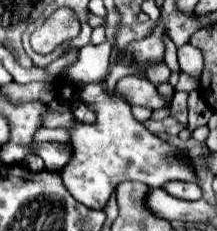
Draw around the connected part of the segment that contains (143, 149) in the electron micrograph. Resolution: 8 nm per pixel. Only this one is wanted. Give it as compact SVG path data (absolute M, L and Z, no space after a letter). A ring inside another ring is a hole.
M89 83L82 87L80 100L97 115L95 125L73 123L75 117L69 111L43 117L43 127L71 127L75 157L63 167L63 181L79 203L91 209L103 209L121 181L141 181L151 189L163 187L167 181L187 181L199 185L199 177L189 161L187 149L169 145L149 133L137 119L133 119L131 107L121 97L113 99L100 83Z

